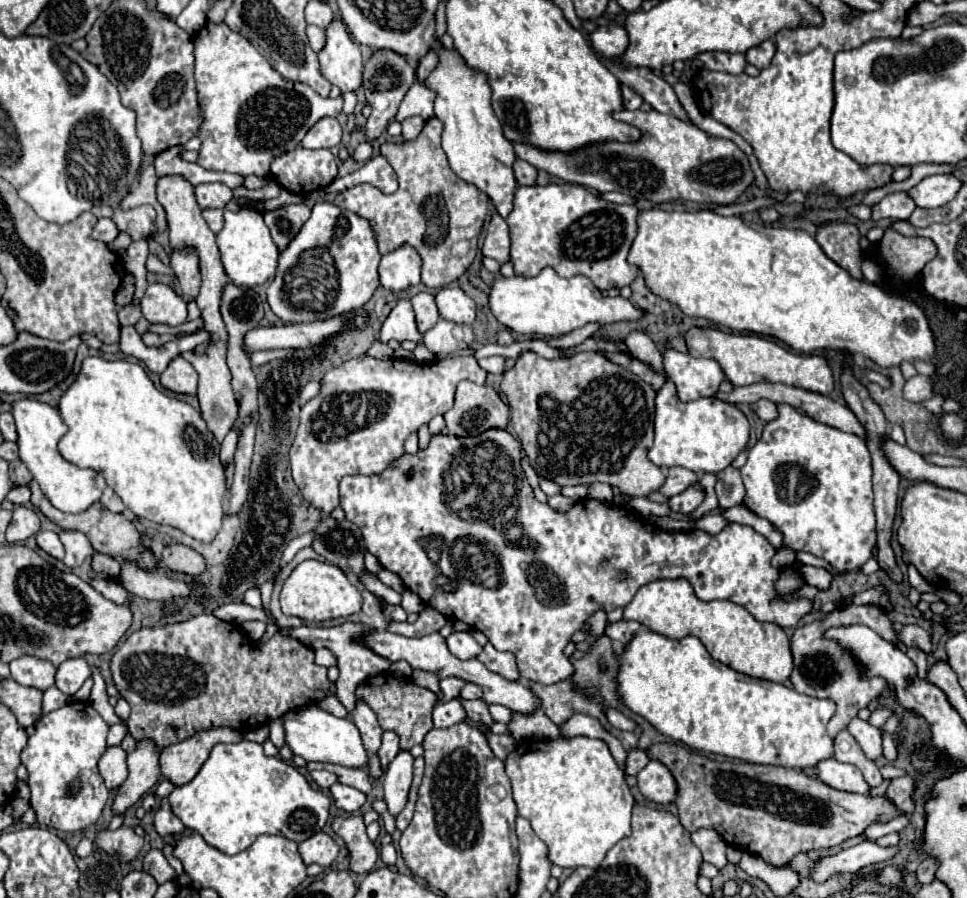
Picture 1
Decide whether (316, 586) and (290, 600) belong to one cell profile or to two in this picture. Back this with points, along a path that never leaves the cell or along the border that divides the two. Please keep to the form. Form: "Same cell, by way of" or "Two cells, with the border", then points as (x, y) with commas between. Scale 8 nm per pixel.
Same cell, by way of (299, 583)

